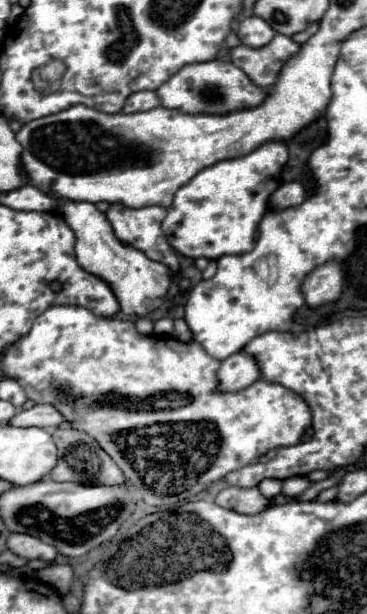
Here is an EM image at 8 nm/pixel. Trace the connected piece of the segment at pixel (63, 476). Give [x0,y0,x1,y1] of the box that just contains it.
[49,429,125,485]

